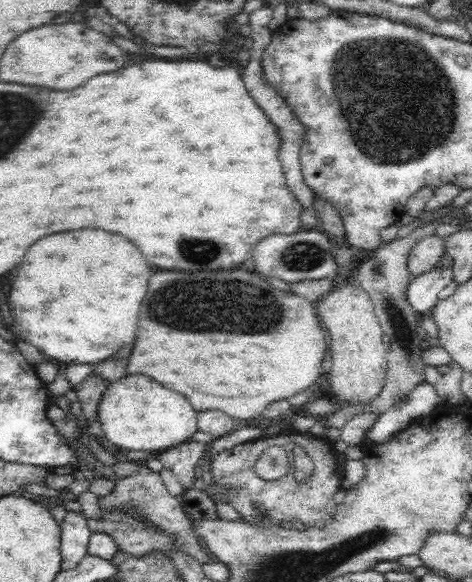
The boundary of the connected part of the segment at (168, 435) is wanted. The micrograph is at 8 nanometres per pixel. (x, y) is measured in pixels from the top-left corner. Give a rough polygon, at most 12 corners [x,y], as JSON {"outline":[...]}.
{"outline":[[148,375],[108,386],[97,419],[120,451],[199,431],[190,401]]}

